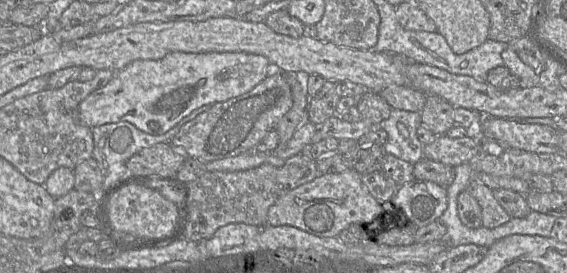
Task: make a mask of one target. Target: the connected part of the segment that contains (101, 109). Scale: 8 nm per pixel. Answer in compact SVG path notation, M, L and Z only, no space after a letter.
M171 52L160 60L136 60L80 103L80 120L90 128L126 121L147 134L162 135L195 109L249 92L272 68L266 57L245 52Z

